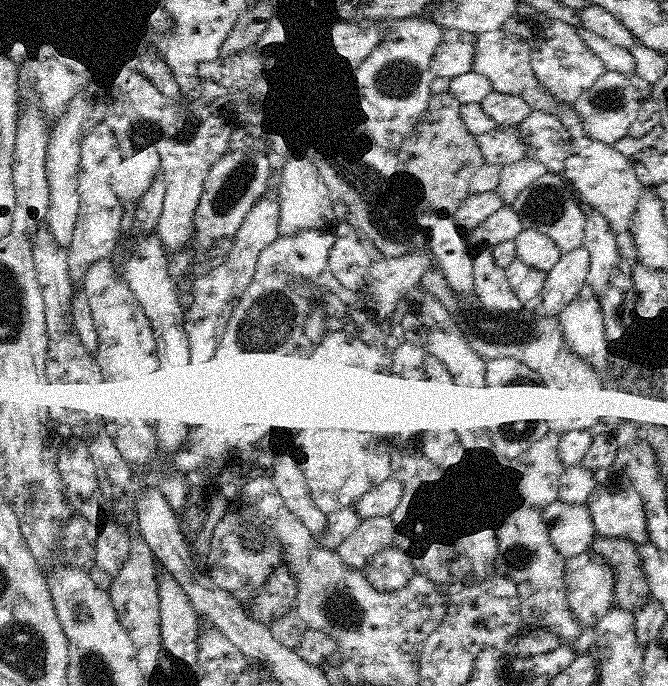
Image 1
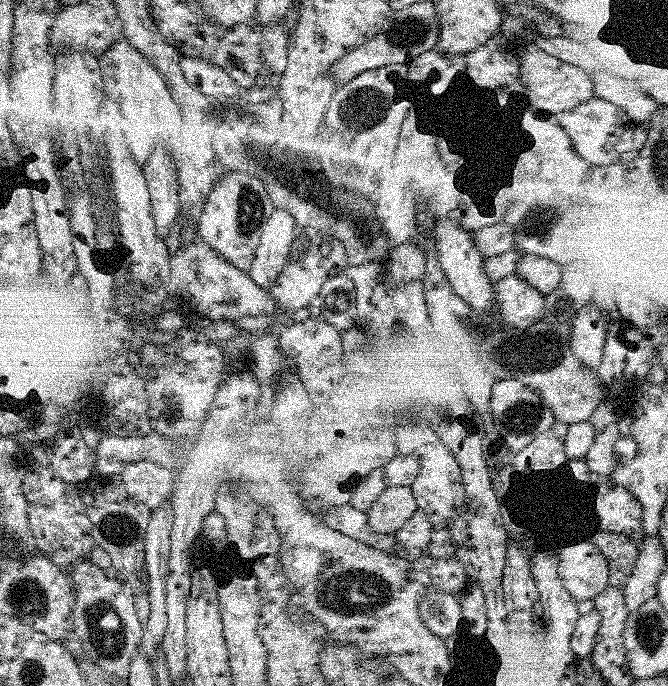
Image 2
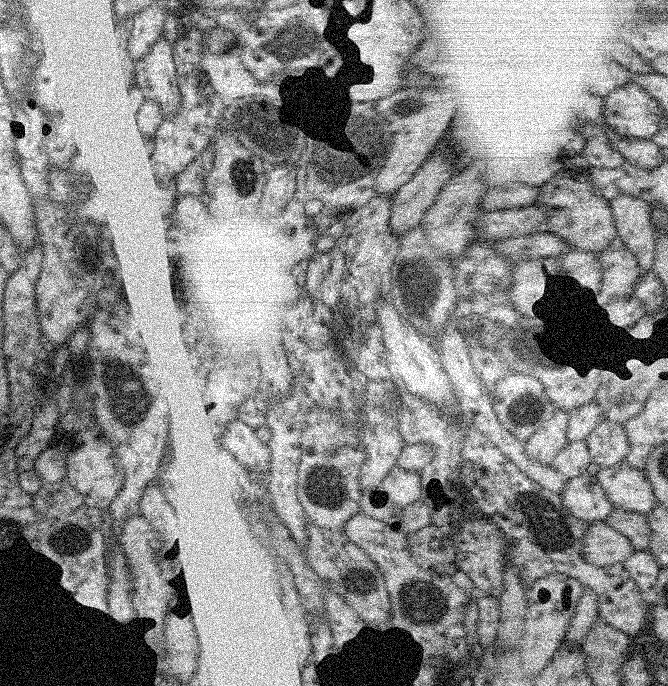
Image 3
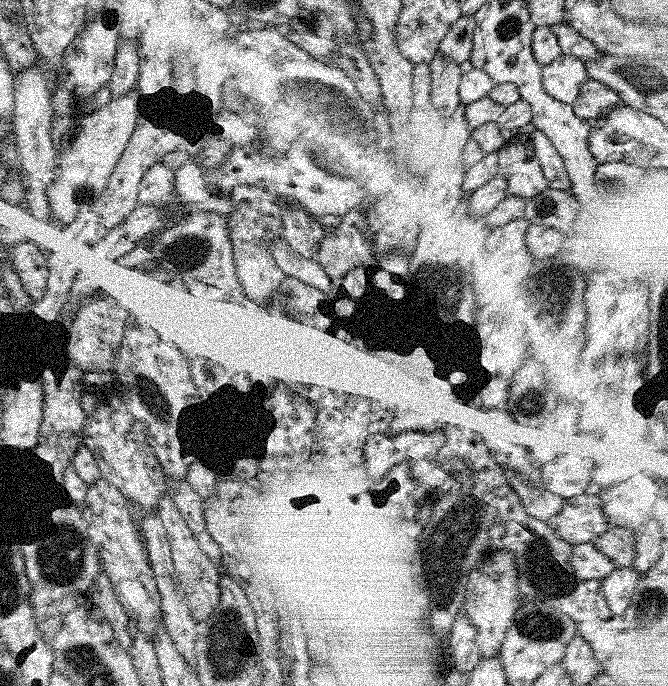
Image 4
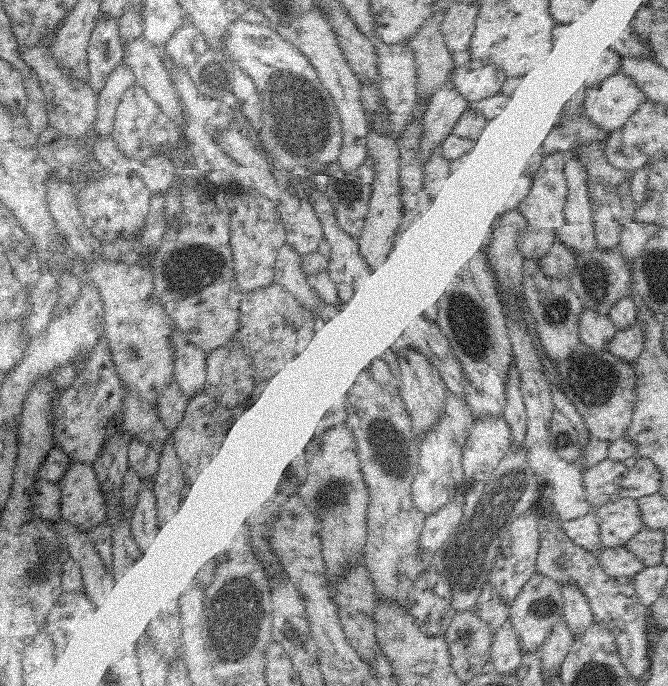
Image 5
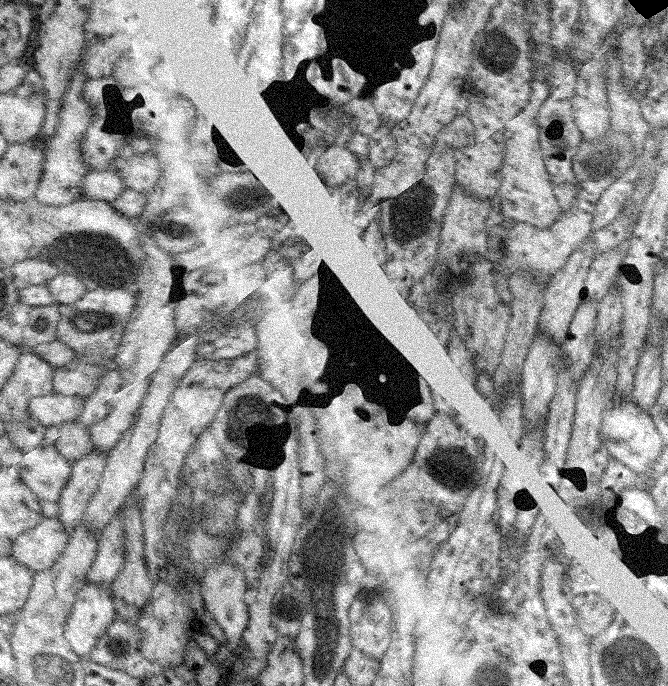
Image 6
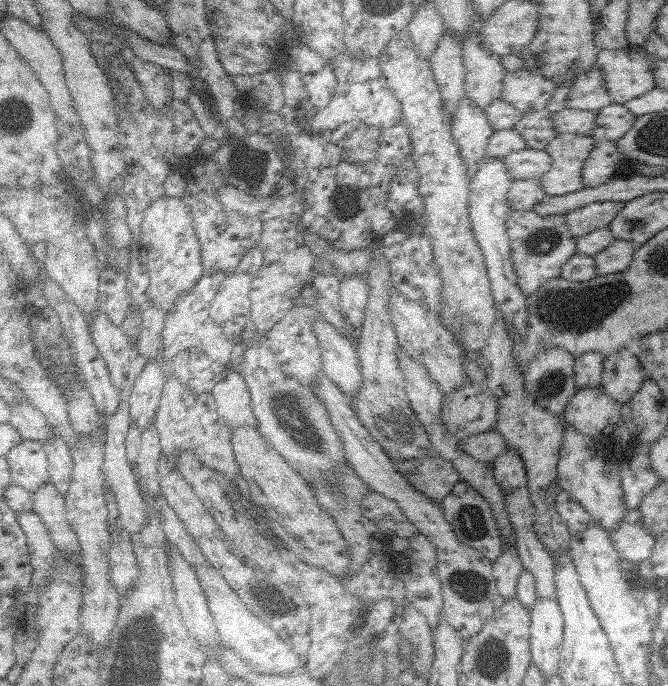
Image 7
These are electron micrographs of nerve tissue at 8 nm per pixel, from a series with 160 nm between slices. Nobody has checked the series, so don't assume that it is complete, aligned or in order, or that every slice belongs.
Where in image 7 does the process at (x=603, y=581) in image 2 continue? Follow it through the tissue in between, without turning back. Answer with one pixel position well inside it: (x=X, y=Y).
(x=636, y=543)

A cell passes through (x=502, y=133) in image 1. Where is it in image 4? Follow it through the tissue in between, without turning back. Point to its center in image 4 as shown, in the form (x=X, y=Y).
(x=518, y=115)

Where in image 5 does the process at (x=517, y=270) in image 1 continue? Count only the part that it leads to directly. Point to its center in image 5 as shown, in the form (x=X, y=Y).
(x=554, y=308)

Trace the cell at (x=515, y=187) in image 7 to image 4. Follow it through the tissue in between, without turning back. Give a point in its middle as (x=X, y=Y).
(x=487, y=197)

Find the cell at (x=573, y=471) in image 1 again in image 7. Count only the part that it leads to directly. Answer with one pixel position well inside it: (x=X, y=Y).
(x=590, y=410)

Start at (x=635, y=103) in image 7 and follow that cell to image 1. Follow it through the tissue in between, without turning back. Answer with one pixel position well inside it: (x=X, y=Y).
(x=613, y=104)

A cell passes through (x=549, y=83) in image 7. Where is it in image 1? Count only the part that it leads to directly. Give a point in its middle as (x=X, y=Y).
(x=474, y=87)

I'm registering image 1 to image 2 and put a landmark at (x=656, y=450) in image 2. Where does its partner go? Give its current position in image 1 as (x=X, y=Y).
(x=664, y=445)

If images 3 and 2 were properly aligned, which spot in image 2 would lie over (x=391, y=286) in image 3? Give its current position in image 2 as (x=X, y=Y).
(x=416, y=307)

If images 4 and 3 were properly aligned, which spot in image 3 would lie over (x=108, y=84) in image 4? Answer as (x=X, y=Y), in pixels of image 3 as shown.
(x=139, y=101)

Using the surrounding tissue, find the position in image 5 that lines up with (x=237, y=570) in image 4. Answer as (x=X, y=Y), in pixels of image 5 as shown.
(x=253, y=548)

